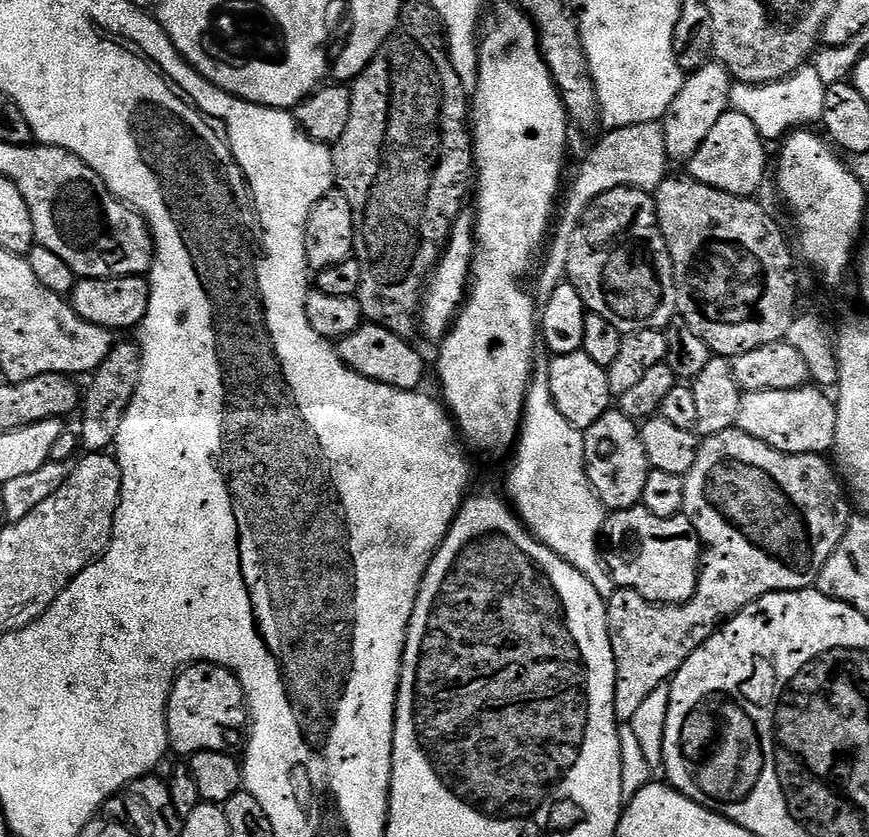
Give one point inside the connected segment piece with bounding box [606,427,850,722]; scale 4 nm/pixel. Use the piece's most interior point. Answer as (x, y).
(768, 521)

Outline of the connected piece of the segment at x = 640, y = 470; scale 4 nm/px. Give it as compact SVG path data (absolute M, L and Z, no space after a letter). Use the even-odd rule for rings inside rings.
M609 410L598 418L598 422L594 422L594 426L583 429L583 433L584 469L588 472L596 497L603 502L605 509L612 512L637 507L642 501L642 490L646 490L646 478L650 471L637 421L625 412Z

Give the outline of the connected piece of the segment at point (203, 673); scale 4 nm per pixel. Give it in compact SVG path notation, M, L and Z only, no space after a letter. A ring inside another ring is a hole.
M190 664L187 668L183 669L177 675L176 681L172 684L172 693L170 694L170 698L168 699L168 710L166 713L166 727L168 730L168 743L170 745L171 751L173 753L177 752L180 755L180 758L190 758L196 752L227 752L231 753L232 748L241 747L242 744L242 736L240 740L240 727L247 725L249 723L250 717L248 715L248 705L246 703L246 697L244 691L242 690L242 686L238 682L238 678L230 669L223 668L222 666L218 666L217 664Z

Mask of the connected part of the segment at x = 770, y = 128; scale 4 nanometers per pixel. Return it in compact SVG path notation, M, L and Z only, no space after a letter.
M815 66L799 68L793 76L776 80L773 84L733 83L731 107L746 114L754 126L758 126L760 137L765 142L783 141L793 130L812 126L812 123L823 121L826 87Z

